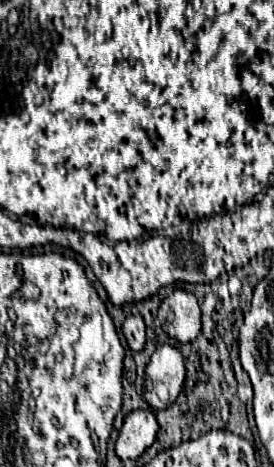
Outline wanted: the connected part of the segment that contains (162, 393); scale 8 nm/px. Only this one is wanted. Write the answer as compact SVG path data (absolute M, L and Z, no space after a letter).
M169 344L159 346L145 368L145 378L151 382L151 390L149 386L145 390L145 400L151 404L151 408L163 410L171 406L185 380L185 364L179 350Z

